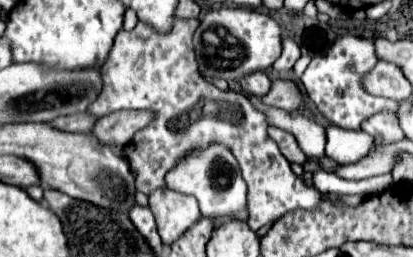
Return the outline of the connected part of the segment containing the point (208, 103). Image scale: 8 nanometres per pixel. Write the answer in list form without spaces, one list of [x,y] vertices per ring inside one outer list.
[[[176,18],[174,28],[166,36],[158,36],[142,22],[130,32],[120,30],[112,52],[100,70],[104,86],[98,98],[88,106],[90,116],[100,118],[122,108],[150,110],[154,114],[154,120],[124,148],[124,158],[128,158],[130,170],[136,174],[136,188],[144,194],[166,188],[166,174],[186,154],[202,152],[210,144],[224,144],[236,156],[242,178],[248,184],[250,212],[246,222],[254,230],[278,222],[292,210],[314,210],[324,198],[336,206],[360,206],[364,202],[362,194],[322,194],[314,186],[306,186],[304,180],[292,172],[290,162],[282,156],[278,144],[268,136],[270,124],[266,114],[256,110],[246,94],[232,90],[222,92],[202,78],[192,46],[192,34],[198,24],[198,20]]]

